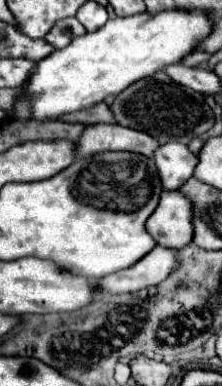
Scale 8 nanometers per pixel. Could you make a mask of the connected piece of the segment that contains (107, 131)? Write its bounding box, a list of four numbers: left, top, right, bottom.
[77,123,157,157]

